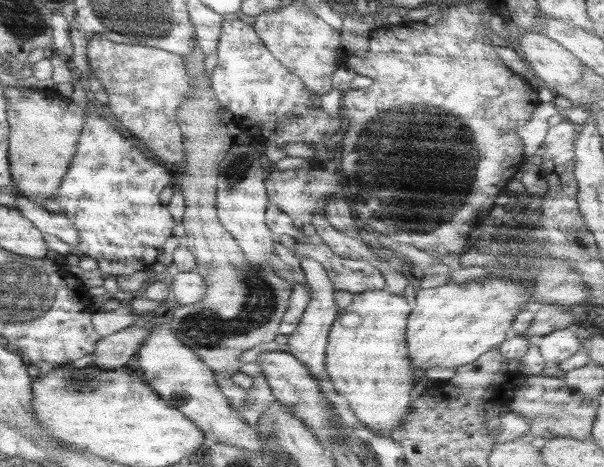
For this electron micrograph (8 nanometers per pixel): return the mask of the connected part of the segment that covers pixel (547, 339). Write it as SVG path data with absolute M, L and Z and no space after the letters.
M559 329L559 331L552 331L536 341L547 365L565 361L580 348L581 345L579 345L579 339L575 337L575 333L569 329Z

